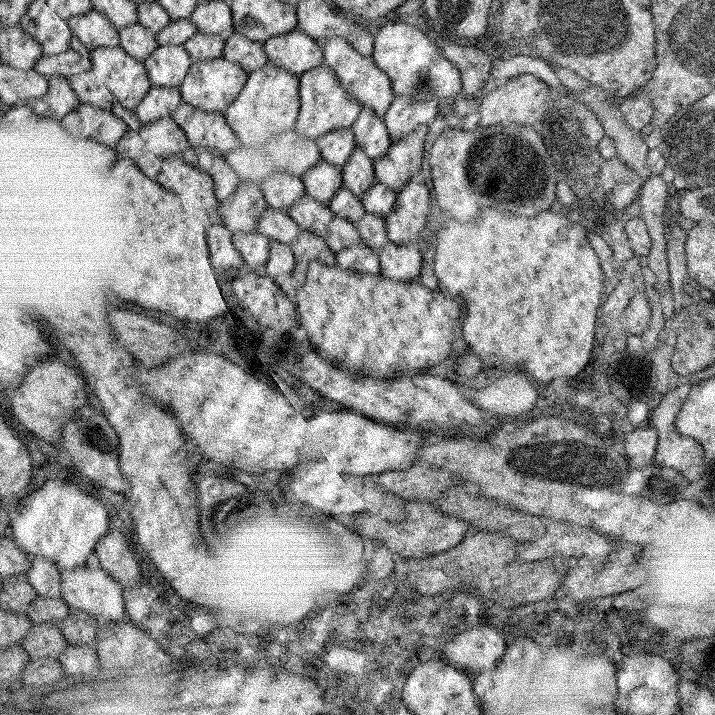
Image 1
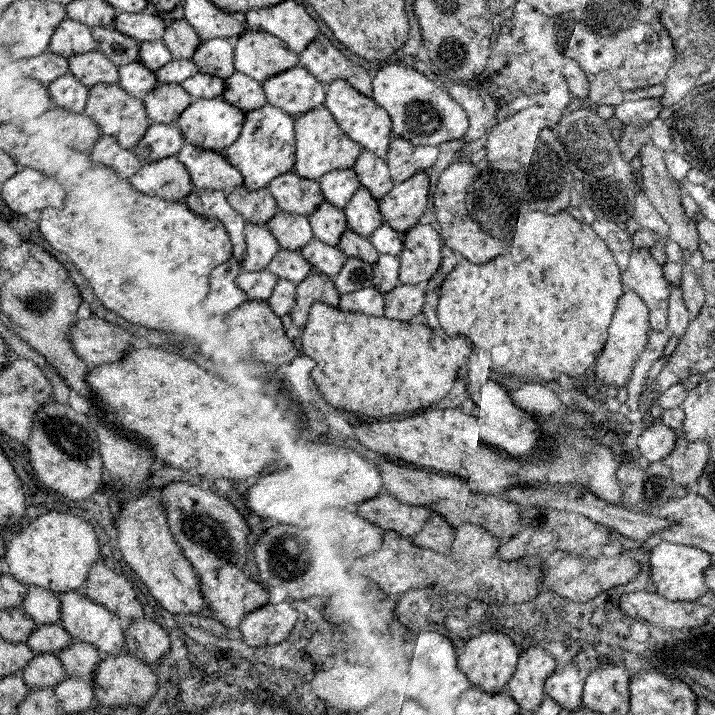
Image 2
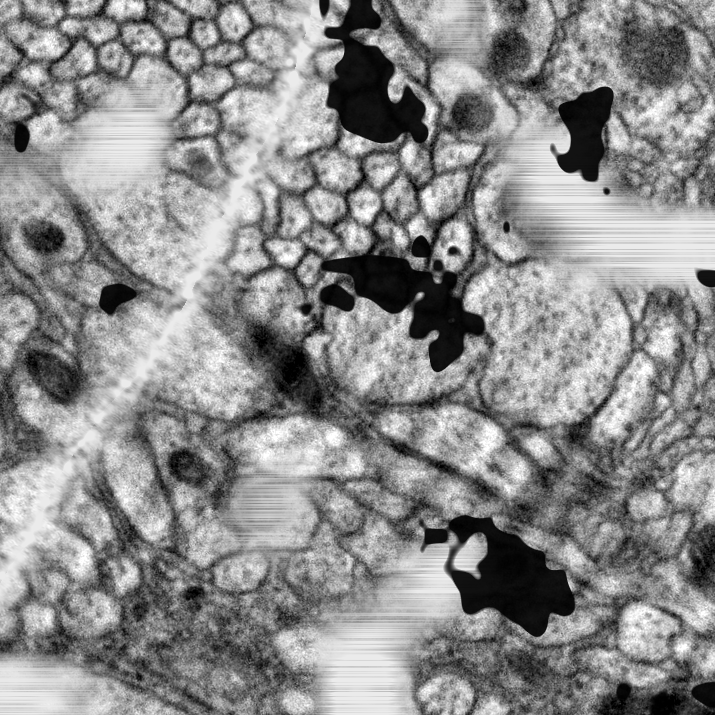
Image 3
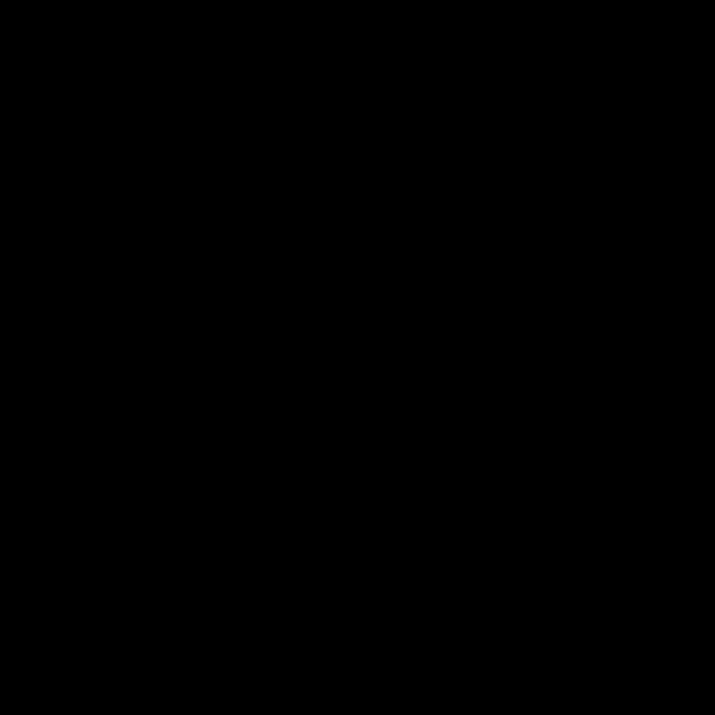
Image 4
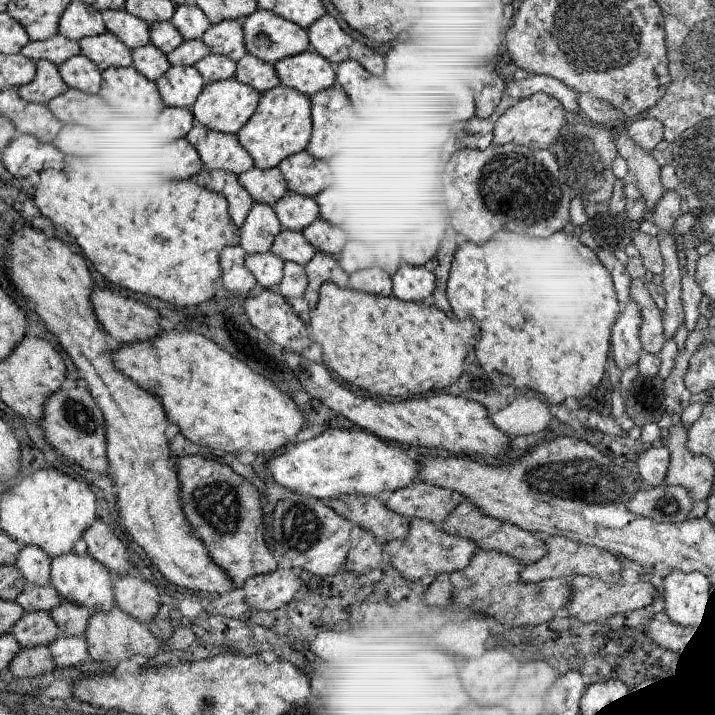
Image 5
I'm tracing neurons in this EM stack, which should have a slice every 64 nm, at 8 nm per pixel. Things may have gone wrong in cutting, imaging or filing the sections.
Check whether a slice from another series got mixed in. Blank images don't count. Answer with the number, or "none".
none

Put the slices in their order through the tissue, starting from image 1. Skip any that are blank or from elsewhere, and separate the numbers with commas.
1, 5, 2, 3

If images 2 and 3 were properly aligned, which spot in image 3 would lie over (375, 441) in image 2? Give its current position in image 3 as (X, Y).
(381, 423)

